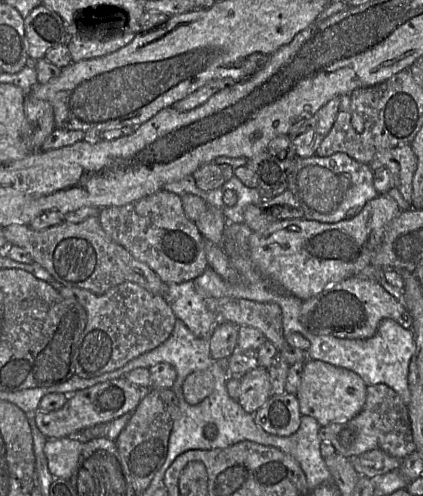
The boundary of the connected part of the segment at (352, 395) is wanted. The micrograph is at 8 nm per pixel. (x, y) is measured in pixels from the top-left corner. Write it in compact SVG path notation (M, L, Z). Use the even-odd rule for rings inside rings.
M307 359L303 364L301 384L296 393L300 412L315 418L322 427L354 418L366 401L367 385L356 373L326 362Z

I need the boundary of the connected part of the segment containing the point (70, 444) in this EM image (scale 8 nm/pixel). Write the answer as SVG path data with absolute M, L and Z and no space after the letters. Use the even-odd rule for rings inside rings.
M73 437L48 439L44 446L48 469L54 478L69 480L77 465L84 440Z

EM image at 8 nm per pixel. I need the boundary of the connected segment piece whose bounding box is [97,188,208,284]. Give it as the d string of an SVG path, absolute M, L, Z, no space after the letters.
M161 189L138 201L119 207L100 209L98 220L105 233L136 260L146 263L167 284L193 281L208 268L205 244L195 222L185 214L179 195Z

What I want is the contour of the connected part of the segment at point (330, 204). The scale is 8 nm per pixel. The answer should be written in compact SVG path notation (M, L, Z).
M334 153L328 157L295 157L285 183L303 210L304 218L322 223L350 219L368 201L379 195L373 185L373 171L370 167L344 153Z

